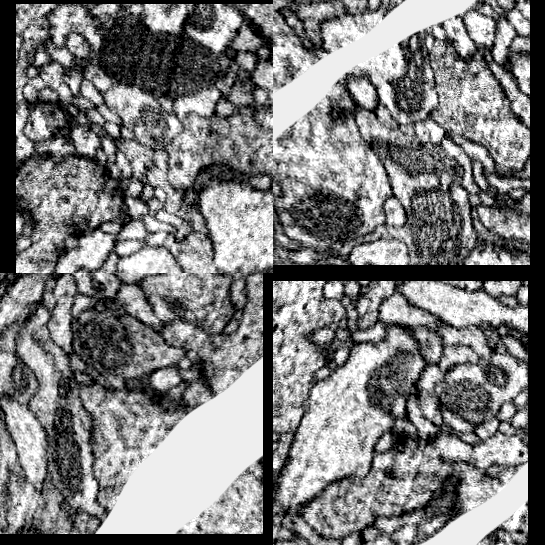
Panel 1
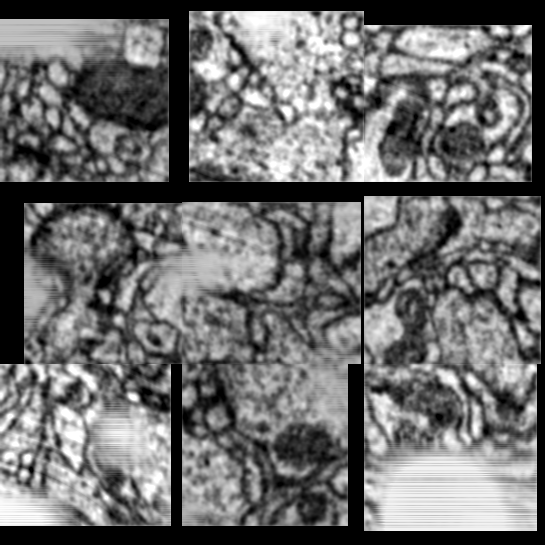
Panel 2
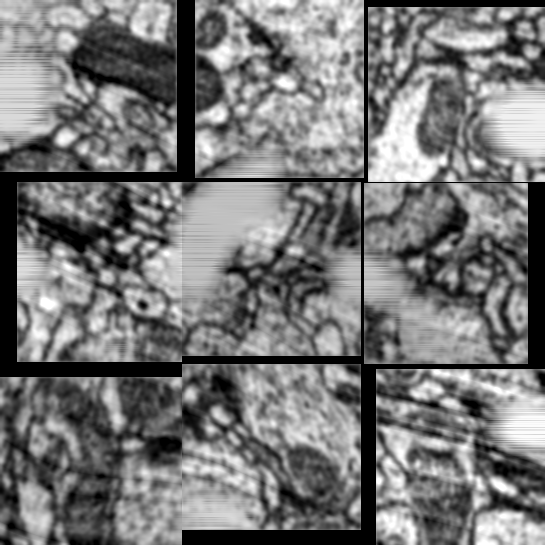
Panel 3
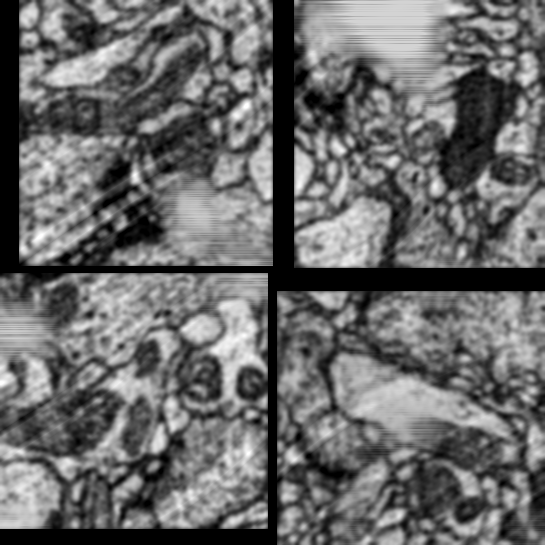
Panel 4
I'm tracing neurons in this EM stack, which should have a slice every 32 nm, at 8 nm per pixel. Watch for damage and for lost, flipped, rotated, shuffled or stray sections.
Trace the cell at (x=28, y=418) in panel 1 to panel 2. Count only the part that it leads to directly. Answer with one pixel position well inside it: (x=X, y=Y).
(x=70, y=427)

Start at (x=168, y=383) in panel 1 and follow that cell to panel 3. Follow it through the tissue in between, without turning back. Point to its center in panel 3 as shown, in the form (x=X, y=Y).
(x=192, y=395)

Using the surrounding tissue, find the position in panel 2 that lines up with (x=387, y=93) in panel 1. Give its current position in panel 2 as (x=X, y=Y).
(x=382, y=360)

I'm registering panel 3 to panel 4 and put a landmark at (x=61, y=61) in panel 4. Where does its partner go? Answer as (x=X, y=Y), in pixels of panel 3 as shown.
(x=20, y=524)

